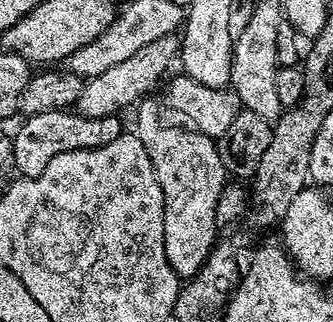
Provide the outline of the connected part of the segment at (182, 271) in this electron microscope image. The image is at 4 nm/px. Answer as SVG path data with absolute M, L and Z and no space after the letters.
M151 98L142 99L140 101L139 107L136 109L136 111L138 110L138 112L137 112L137 128L135 128L135 135L137 135L137 137L139 137L139 139L143 142L143 146L147 150L147 158L151 158L151 166L155 170L155 174L159 178L159 186L163 190L163 206L165 207L165 209L163 210L163 246L167 250L167 262L169 263L170 266L173 267L173 269L175 270L175 274L178 276L178 278L191 278L203 266L203 262L206 260L207 257L209 257L209 249L213 247L215 241L218 239L219 233L217 233L217 227L219 227L219 221L218 221L218 218L217 218L217 203L219 202L219 198L221 197L221 191L225 187L227 187L227 173L226 173L226 170L223 166L223 162L220 161L219 150L217 149L214 137L205 136L203 133L196 131L196 130L194 130L194 129L192 129L188 126L180 126L181 128L176 128L175 125L168 124L168 122L165 121L163 117L161 117L162 109L159 107L159 104L158 104L159 109L157 109L156 102L153 101L153 100L149 100L149 99L151 99Z

